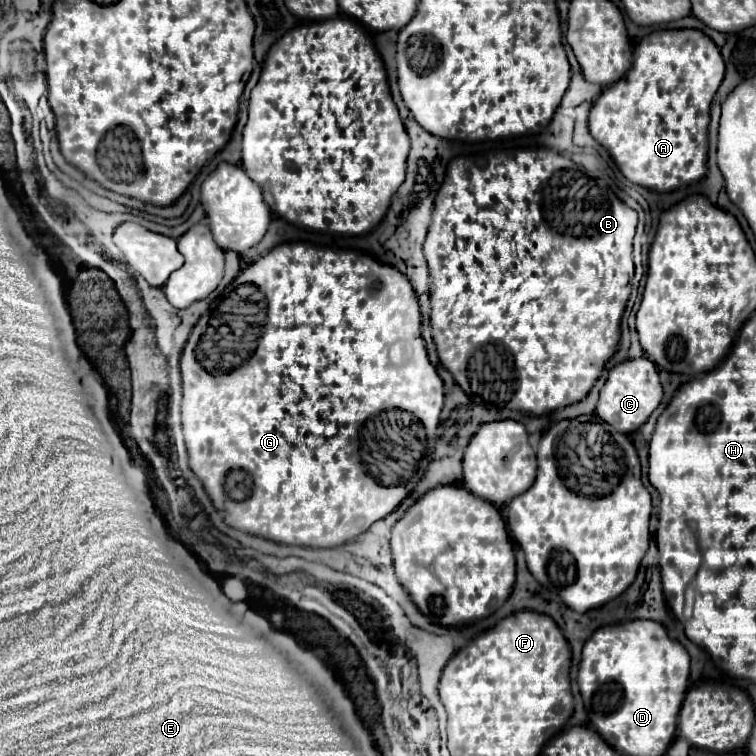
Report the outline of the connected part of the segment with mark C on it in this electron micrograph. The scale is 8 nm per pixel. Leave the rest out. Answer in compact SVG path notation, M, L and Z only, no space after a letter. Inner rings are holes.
M646 357L628 359L610 369L608 379L600 391L600 401L598 401L596 413L602 421L612 425L616 431L632 433L640 425L646 423L646 419L660 405L660 401L662 401L662 385L658 379L656 365Z

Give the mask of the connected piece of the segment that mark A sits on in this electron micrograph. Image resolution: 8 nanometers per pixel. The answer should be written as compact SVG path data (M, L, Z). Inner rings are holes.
M698 29L654 31L634 49L632 69L610 85L590 109L590 133L608 149L622 175L654 191L674 191L706 175L710 103L724 79L724 61L720 49Z

